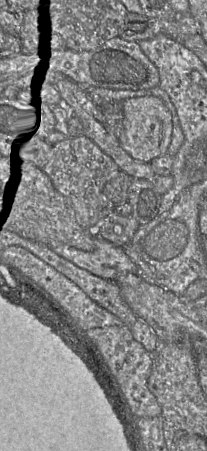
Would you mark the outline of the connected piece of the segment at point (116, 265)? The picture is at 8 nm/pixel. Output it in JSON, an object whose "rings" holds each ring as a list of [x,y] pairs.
{"rings":[[[95,236],[96,245],[93,251],[84,251],[65,244],[48,246],[78,267],[110,281],[117,282],[128,273],[139,273],[137,265],[124,248]]]}

